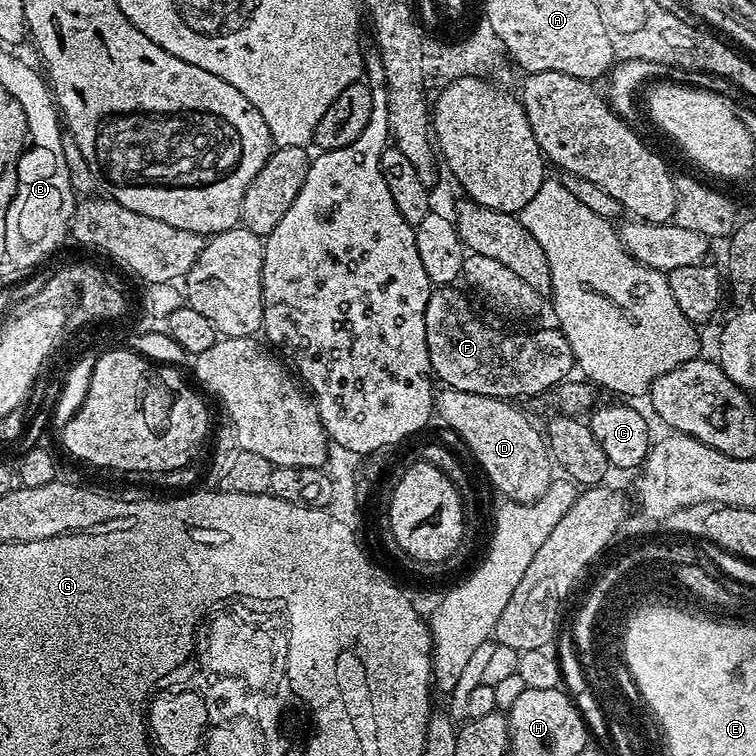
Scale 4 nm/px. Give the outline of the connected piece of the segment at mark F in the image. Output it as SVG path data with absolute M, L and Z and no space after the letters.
M456 286L437 287L426 308L426 346L433 373L441 385L483 396L500 390L496 388L551 390L571 373L568 371L573 371L570 342L559 327L504 333L479 320L458 289Z

